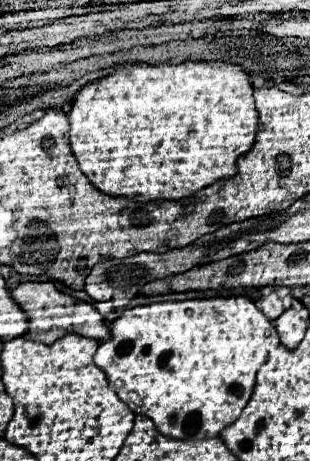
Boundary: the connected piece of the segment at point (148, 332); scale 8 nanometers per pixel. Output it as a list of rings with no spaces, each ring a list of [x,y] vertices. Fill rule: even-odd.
[[[212,297],[190,301],[164,301],[126,309],[112,325],[112,339],[100,343],[94,363],[106,373],[110,389],[134,411],[154,421],[158,433],[170,439],[200,441],[218,437],[248,405],[256,373],[268,353],[280,345],[272,321],[248,297]]]

